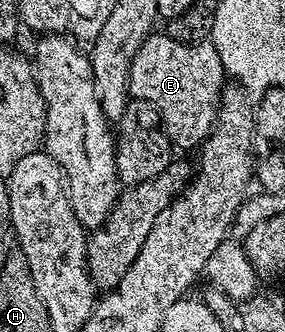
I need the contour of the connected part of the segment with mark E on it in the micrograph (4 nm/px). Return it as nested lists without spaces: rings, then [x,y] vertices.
[[[151,34],[131,60],[127,76],[129,95],[135,100],[152,102],[162,116],[165,131],[182,148],[197,149],[214,129],[218,103],[228,77],[222,68],[220,54],[213,44],[181,44],[165,34]]]

